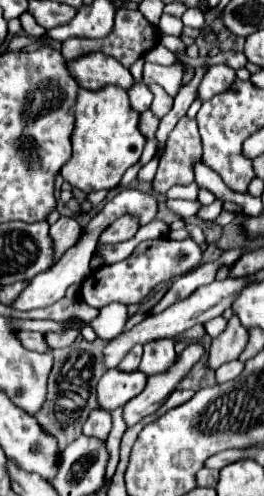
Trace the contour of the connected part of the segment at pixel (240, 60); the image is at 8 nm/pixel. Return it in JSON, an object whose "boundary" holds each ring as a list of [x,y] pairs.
{"boundary":[[[227,51],[219,52],[215,56],[205,56],[198,58],[190,58],[186,53],[175,53],[176,57],[180,62],[188,64],[196,69],[196,67],[201,67],[208,65],[208,67],[215,64],[226,64],[235,70],[245,67],[248,62],[246,56],[243,52],[238,51]]]}

